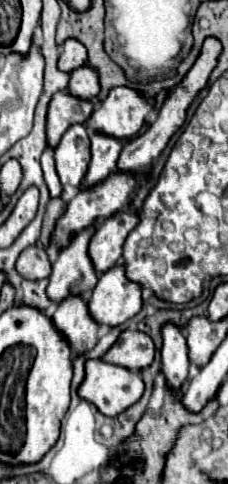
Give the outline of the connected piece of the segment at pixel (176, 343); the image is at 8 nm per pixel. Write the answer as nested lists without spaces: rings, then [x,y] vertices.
[[[166,325],[162,329],[162,373],[166,379],[166,385],[174,391],[182,389],[188,381],[188,347],[186,337],[182,335],[182,329],[174,325]]]

